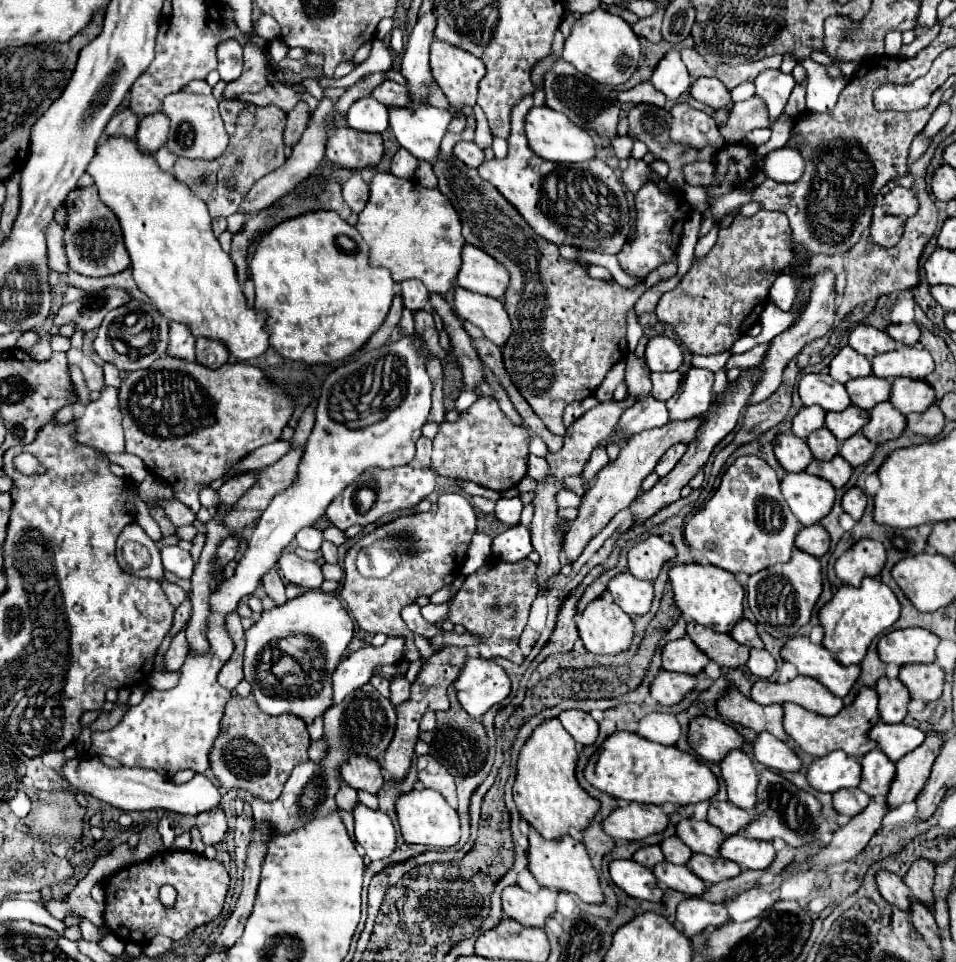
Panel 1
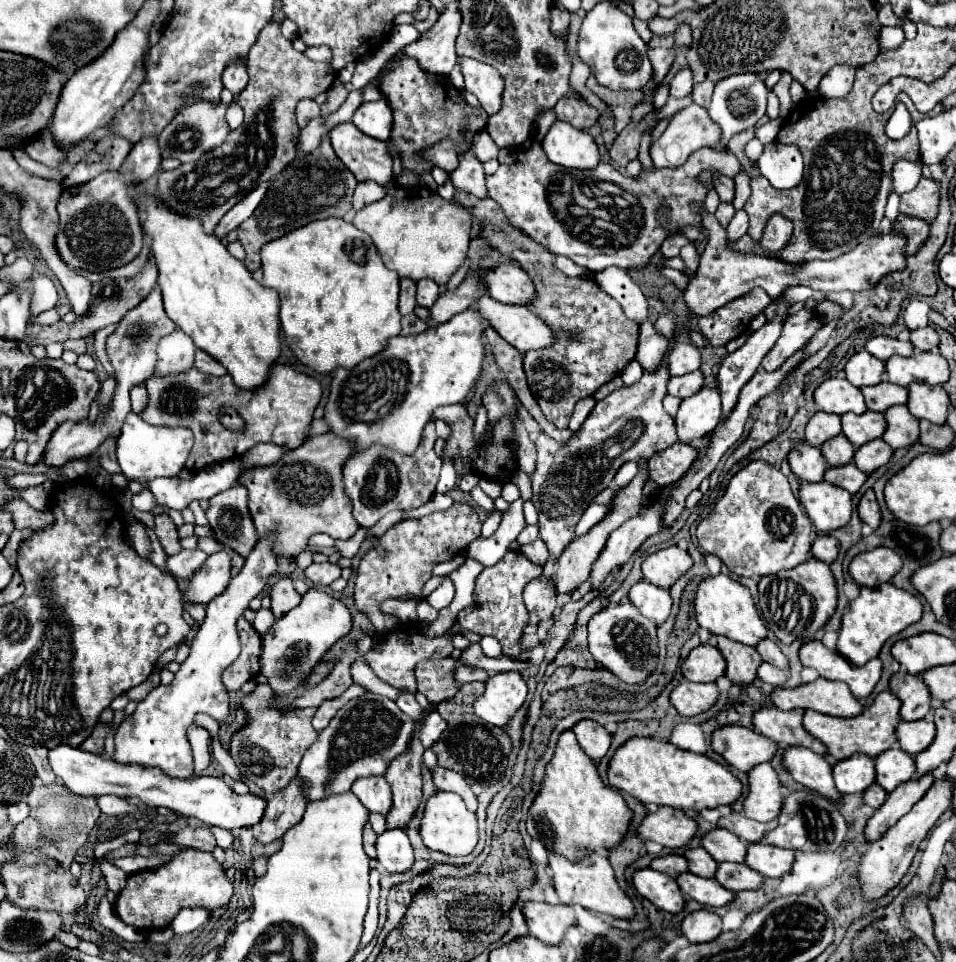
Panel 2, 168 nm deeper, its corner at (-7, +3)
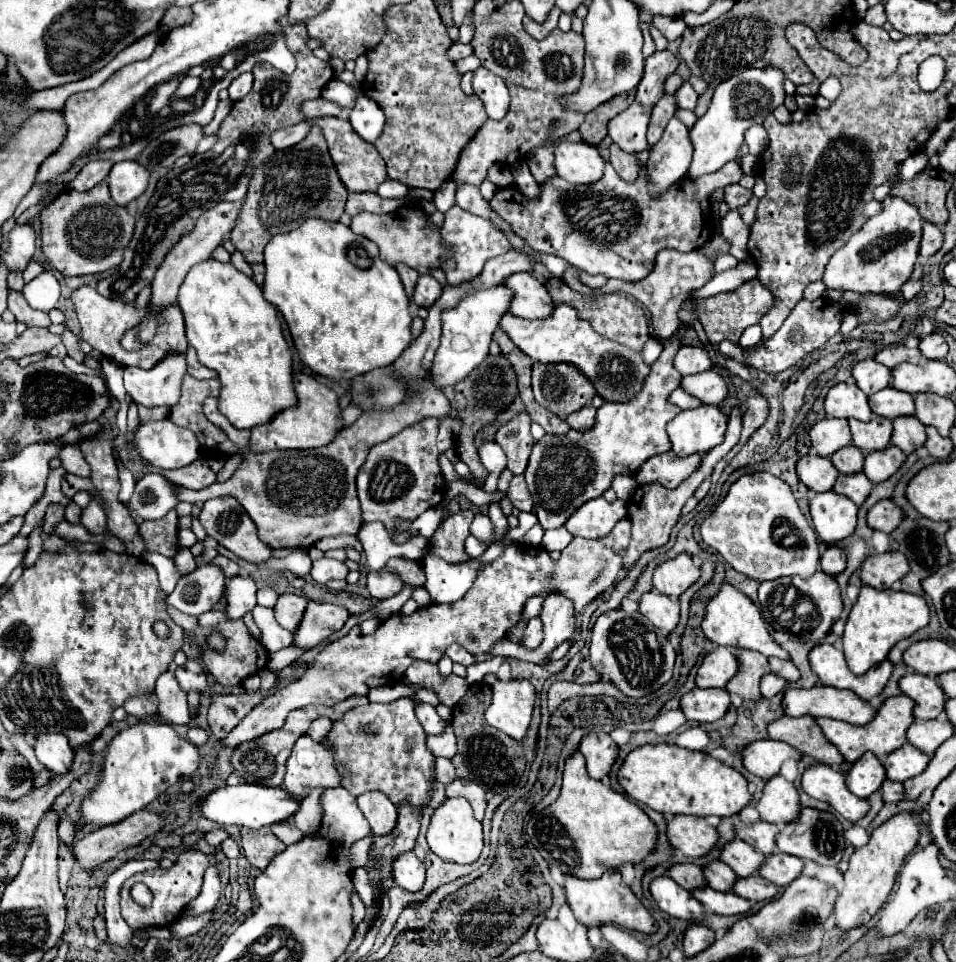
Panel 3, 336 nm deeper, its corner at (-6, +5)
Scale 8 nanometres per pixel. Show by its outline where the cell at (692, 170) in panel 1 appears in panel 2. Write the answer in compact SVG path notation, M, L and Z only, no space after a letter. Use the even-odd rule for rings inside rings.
M720 175L720 177L714 179L714 189L718 191L720 201L732 203L732 199L734 199L734 179Z

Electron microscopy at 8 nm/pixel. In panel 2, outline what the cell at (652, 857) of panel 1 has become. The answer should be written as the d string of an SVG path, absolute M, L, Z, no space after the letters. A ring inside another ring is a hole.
M666 855L666 857L656 857L650 867L664 875L676 877L676 875L688 871L688 861L682 855Z

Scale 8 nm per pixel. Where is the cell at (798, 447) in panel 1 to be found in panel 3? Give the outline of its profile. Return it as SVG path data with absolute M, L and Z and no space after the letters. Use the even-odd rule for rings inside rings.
M807 453L797 461L797 477L817 493L833 489L837 479L837 469L833 467L829 457L819 457L817 453Z

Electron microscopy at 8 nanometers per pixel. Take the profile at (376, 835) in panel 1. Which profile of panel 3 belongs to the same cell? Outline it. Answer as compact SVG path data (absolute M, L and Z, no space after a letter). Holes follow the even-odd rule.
M413 851L401 853L391 863L391 873L399 887L407 891L417 891L425 883L425 865L415 857Z

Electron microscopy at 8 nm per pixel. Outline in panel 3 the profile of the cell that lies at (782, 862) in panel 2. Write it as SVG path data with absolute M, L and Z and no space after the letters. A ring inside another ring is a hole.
M773 853L765 857L763 865L759 867L759 875L775 883L777 887L787 887L787 883L791 883L801 875L801 869L803 869L803 863L799 857Z

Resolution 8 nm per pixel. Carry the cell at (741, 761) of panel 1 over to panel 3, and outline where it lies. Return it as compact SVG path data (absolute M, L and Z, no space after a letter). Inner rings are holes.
M773 775L765 781L761 799L755 803L755 809L767 823L789 823L789 819L799 815L799 793L795 785L789 783L783 775Z

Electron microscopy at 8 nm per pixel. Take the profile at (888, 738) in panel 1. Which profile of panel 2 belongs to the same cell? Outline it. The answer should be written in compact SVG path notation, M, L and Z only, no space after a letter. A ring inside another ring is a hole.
M900 721L898 729L898 745L902 751L916 755L924 751L936 737L936 725L932 721Z

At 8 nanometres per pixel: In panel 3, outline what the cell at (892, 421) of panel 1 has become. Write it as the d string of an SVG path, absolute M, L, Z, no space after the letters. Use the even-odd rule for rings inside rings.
M901 415L893 419L893 435L891 443L899 447L905 455L915 451L919 445L923 445L927 439L925 427L915 415Z

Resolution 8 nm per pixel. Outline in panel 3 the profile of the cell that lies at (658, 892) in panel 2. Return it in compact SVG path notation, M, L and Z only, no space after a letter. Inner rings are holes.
M667 875L655 877L649 885L649 891L657 901L659 909L669 913L671 917L693 921L693 923L699 923L703 919L701 903L687 889L679 887L679 883L671 881Z

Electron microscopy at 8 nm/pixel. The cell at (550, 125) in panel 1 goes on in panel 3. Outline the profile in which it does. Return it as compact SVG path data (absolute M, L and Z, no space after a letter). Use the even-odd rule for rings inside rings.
M559 141L555 145L555 169L557 175L575 183L591 185L603 175L605 159L597 149L585 141Z

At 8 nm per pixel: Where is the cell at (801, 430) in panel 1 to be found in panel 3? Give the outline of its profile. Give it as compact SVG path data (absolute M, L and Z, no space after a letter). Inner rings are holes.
M825 417L825 419L817 421L809 431L809 439L811 439L811 447L817 455L831 457L833 451L851 443L847 419Z

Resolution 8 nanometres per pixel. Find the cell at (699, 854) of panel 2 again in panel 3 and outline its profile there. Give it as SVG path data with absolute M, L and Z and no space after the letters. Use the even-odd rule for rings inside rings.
M723 861L707 863L703 867L703 877L705 877L707 885L717 891L729 891L733 881L737 879L737 875L731 871L731 867L727 867Z

